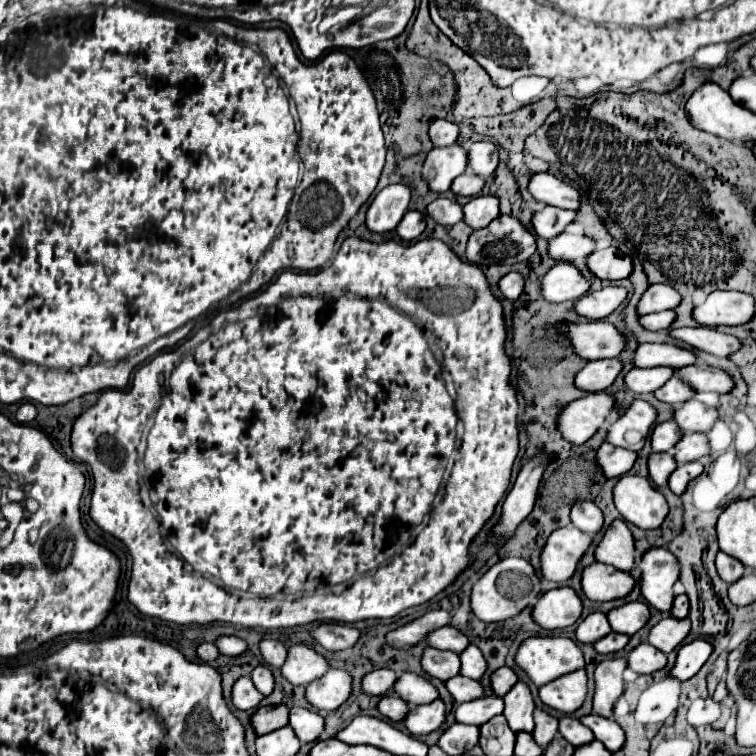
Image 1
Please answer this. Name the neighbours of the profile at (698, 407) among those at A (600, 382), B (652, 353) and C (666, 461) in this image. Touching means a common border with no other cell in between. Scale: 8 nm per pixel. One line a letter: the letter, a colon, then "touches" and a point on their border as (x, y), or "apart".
A: apart
B: apart
C: apart

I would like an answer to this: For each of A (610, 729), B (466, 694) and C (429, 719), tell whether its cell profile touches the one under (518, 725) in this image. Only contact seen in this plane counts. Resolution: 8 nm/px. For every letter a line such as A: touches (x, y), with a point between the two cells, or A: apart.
A: apart
B: apart
C: apart

